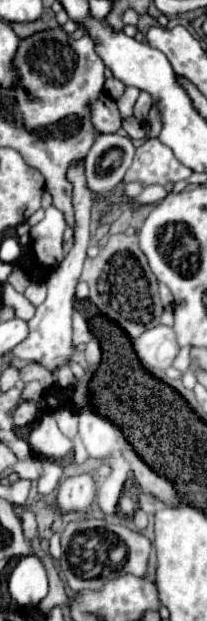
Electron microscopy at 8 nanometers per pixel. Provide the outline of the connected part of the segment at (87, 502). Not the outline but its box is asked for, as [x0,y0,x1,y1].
[57,474,95,514]

